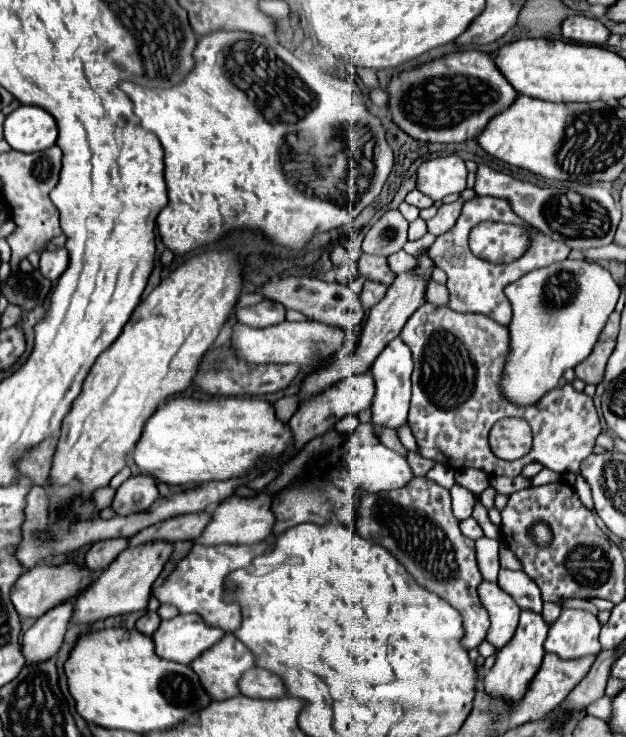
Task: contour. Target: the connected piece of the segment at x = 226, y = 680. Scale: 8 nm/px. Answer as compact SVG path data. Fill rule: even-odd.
M225 634L217 646L191 662L203 688L213 700L229 700L241 694L241 676L255 666L255 656L233 634Z

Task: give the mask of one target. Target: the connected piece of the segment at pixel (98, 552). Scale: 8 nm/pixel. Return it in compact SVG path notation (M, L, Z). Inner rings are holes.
M121 538L97 542L85 554L85 566L95 574L103 572L119 556L119 552L125 548L127 548L127 540L121 540Z

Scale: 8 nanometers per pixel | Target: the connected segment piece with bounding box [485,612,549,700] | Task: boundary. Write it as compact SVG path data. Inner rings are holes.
M521 612L519 618L519 626L517 632L513 634L513 638L499 650L497 654L497 662L495 666L485 674L485 690L497 698L505 698L505 700L519 700L525 690L527 684L531 682L533 674L539 670L545 648L543 642L547 638L549 632L549 624L545 622L543 614L537 612Z

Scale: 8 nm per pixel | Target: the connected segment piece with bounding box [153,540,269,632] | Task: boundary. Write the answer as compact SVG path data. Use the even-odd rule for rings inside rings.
M199 542L193 544L191 552L177 564L177 568L167 576L167 580L153 590L153 596L161 604L171 604L175 606L181 614L195 612L203 616L207 624L215 624L223 628L225 632L233 632L241 624L241 606L237 602L227 604L223 602L223 592L225 592L225 576L237 568L247 566L247 562L257 556L257 552L265 552L269 548L269 542L261 542L255 546L231 546L231 544L221 544L221 546L203 546Z

